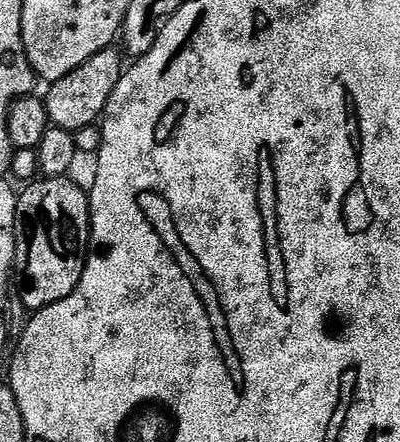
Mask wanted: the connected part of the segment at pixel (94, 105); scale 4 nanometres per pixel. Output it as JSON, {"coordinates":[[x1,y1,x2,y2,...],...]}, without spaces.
{"coordinates":[[111,46,88,58,88,62,72,70,72,74,53,81,49,85,50,93,45,93,44,96,51,125,75,134,90,125,97,125,103,119,108,102,122,77,122,60,124,61,123,53,117,47]]}

